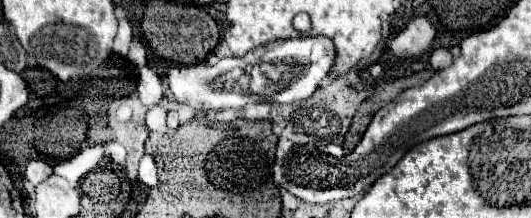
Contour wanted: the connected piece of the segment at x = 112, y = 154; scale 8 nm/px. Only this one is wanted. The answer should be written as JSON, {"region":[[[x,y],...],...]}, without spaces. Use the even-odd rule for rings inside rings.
{"region":[[[108,142],[108,148],[106,148],[106,156],[114,160],[116,164],[124,166],[126,164],[126,148],[118,142]]]}

